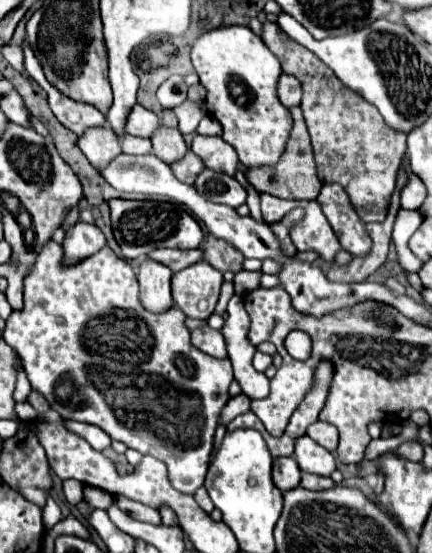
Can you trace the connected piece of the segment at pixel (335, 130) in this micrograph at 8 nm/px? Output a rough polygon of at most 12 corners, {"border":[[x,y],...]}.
{"border":[[265,21],[301,109],[317,177],[385,221],[405,149],[375,105]]}

